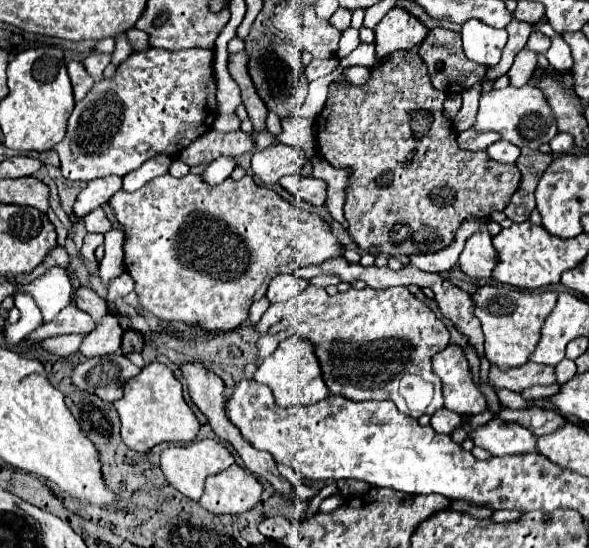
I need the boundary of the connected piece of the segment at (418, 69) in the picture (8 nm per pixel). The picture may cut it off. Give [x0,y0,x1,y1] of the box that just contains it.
[315,50,519,256]

